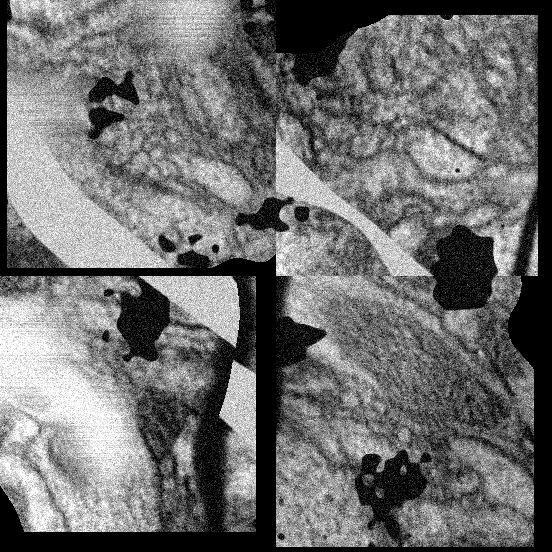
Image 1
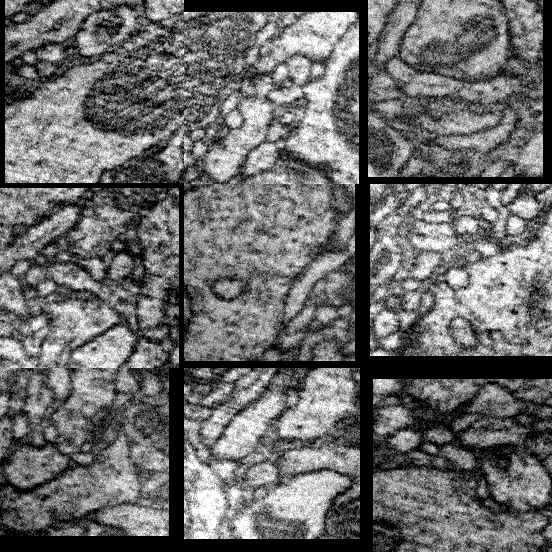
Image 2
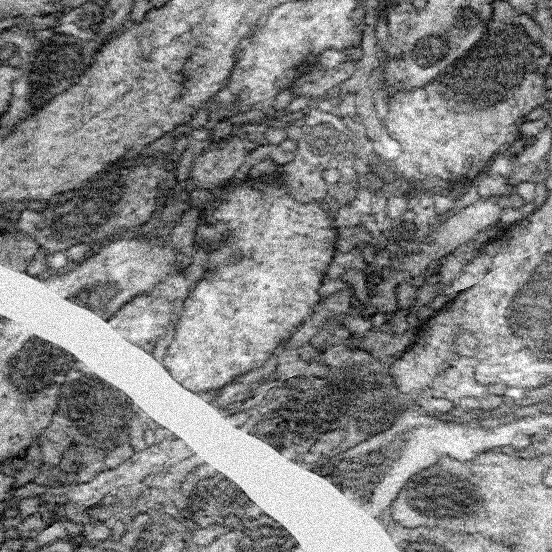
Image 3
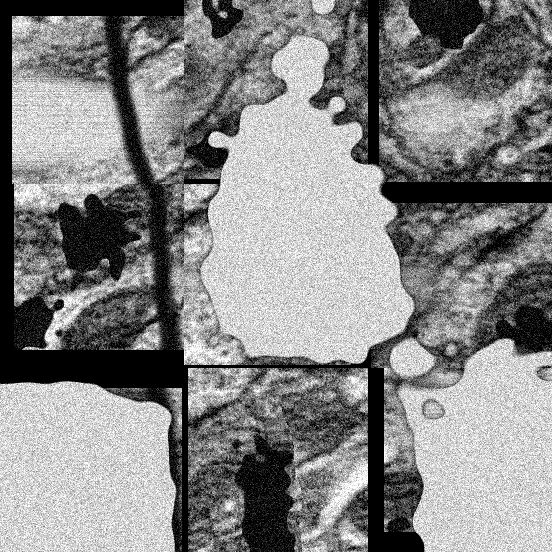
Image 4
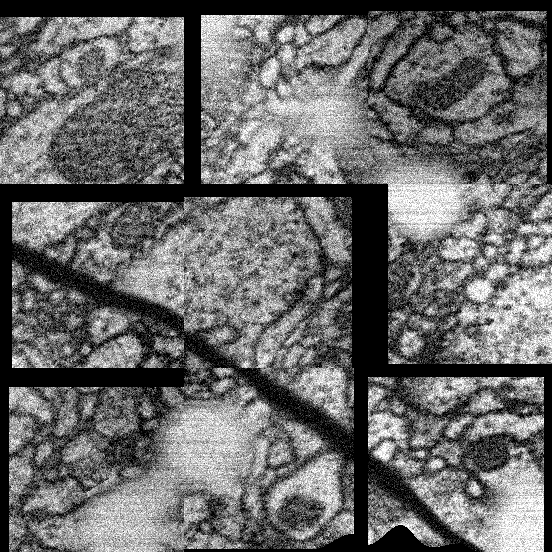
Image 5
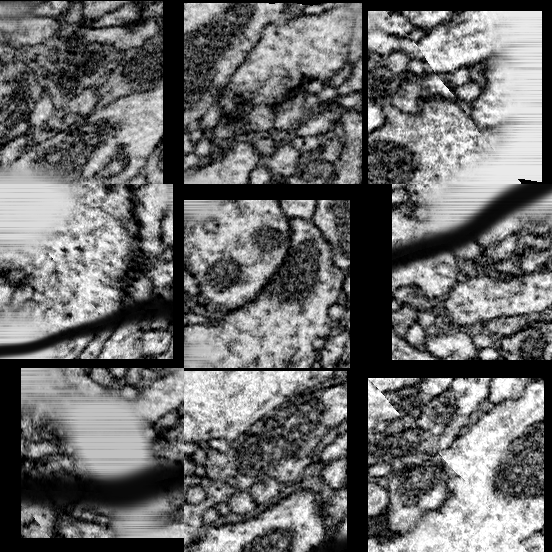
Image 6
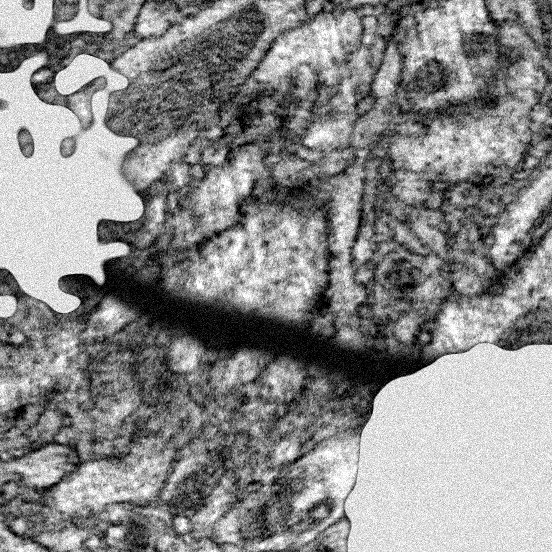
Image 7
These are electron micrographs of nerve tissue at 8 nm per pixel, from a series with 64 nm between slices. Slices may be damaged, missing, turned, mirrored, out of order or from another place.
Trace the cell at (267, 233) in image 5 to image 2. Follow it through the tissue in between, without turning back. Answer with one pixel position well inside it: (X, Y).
(267, 218)

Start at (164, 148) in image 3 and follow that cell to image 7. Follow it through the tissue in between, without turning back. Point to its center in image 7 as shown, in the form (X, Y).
(181, 175)

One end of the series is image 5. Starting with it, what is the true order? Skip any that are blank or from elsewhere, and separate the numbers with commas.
5, 2, 1, 7, 6, 4, 3

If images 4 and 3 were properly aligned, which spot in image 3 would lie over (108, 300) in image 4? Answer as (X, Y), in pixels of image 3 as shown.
(76, 295)

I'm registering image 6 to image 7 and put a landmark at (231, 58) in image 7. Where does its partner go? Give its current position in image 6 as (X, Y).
(221, 48)

